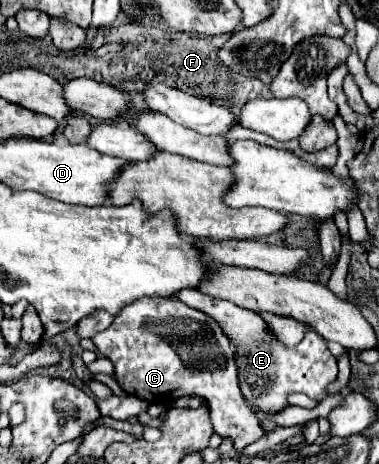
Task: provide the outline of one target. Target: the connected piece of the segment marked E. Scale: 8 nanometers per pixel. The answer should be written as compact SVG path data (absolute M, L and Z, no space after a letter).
M182 290L178 296L184 304L204 310L208 316L212 316L230 338L232 346L238 350L236 366L238 366L238 378L240 378L240 390L246 398L246 402L254 410L262 412L280 412L284 406L288 406L286 398L290 392L304 392L316 402L322 402L326 398L326 388L330 382L338 378L338 366L336 356L332 356L326 348L326 340L320 338L316 332L306 332L304 340L296 348L282 346L274 334L268 330L266 322L252 314L252 310L244 310L232 302L212 298L200 290Z

